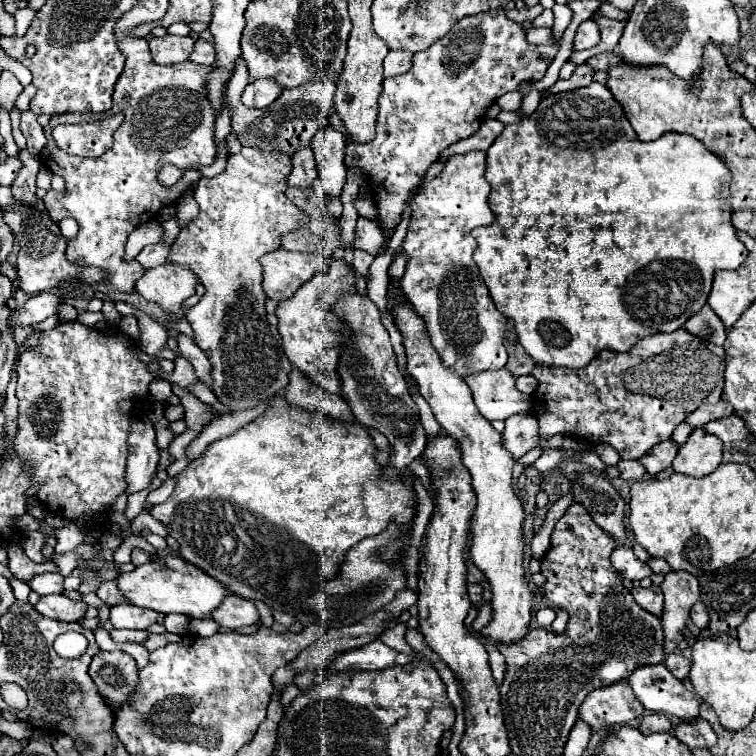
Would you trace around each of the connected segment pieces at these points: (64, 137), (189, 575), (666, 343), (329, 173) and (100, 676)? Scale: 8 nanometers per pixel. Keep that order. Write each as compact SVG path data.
M123 114L107 116L101 122L93 124L73 124L73 126L55 126L53 140L55 144L77 156L101 156L113 144L113 132L123 122Z
M173 552L169 554L159 554L155 560L149 560L141 566L137 566L129 574L121 574L117 578L119 590L131 600L135 606L151 608L155 612L171 614L179 612L189 618L199 618L199 620L209 620L211 612L223 602L227 592L227 586L223 586L219 580L211 578L207 572L199 570L195 564L187 562L183 556L177 556Z
M679 328L675 332L659 332L643 338L629 352L603 350L583 370L563 370L537 366L531 374L539 386L535 392L535 416L539 418L539 438L547 440L555 434L577 436L589 444L611 444L621 458L641 458L651 446L669 440L675 426L681 424L701 404L721 400L725 372L725 350L711 342L691 336Z
M327 124L321 132L317 132L313 140L313 152L317 160L319 176L313 186L323 196L339 196L345 184L345 134L337 132L331 124Z
M101 650L91 660L89 676L113 706L121 706L137 684L137 664L127 652Z

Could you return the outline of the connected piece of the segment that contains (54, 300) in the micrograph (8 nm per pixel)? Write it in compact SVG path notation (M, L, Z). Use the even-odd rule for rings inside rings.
M43 292L37 294L33 298L29 298L25 302L25 306L21 310L15 310L11 316L11 326L27 326L27 324L35 324L35 322L43 322L45 318L57 314L57 308L65 304L63 296L51 294L51 292Z

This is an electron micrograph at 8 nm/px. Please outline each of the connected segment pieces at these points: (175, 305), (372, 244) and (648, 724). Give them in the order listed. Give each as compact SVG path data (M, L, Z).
M165 262L161 266L149 268L135 284L135 292L145 300L157 302L173 316L183 316L181 304L185 298L195 294L197 284L199 278L195 278L193 270L187 270L185 266L173 262Z
M359 216L357 228L355 228L355 248L357 250L365 250L371 256L377 256L381 252L381 248L383 248L383 234L375 226L375 222Z
M647 714L643 716L639 730L643 734L653 734L653 732L669 732L671 730L671 722L665 714Z

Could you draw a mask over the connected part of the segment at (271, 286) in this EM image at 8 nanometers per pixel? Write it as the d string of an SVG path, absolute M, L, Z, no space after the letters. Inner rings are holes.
M278 249L261 258L263 264L263 290L267 298L277 302L291 298L299 286L318 272L325 272L329 260L319 258L317 254L303 254Z

